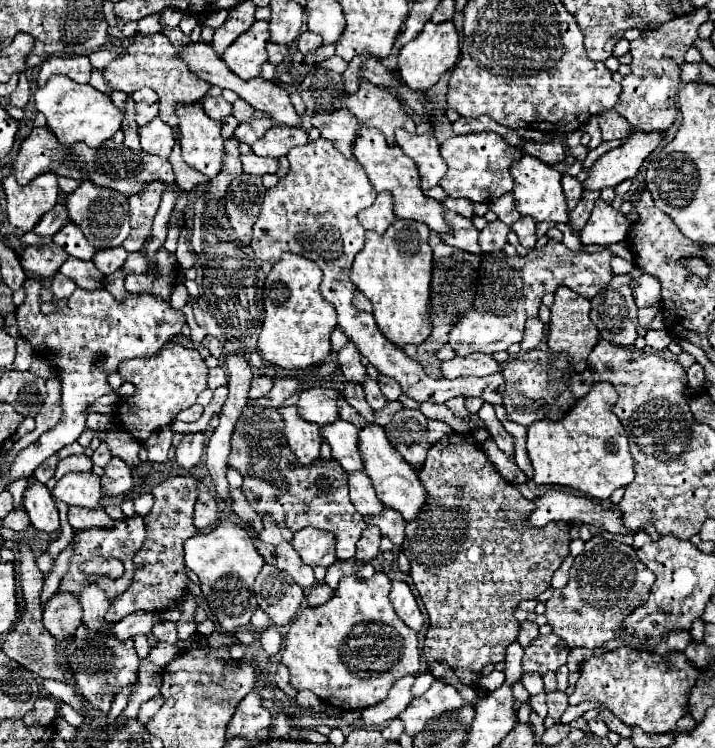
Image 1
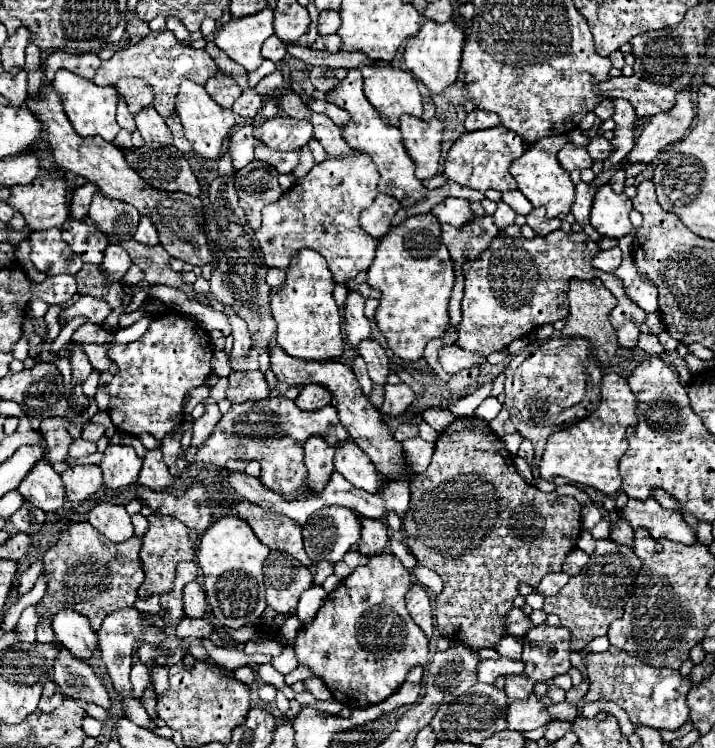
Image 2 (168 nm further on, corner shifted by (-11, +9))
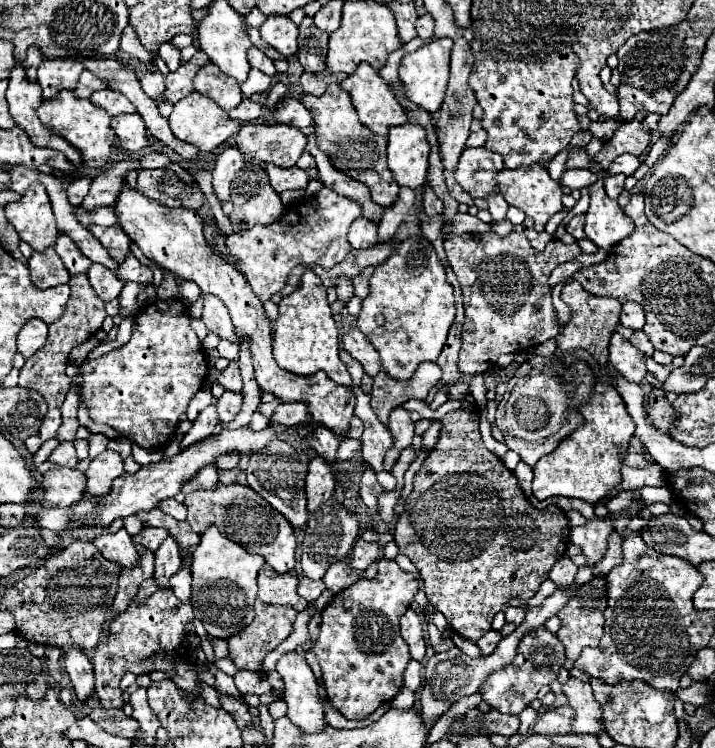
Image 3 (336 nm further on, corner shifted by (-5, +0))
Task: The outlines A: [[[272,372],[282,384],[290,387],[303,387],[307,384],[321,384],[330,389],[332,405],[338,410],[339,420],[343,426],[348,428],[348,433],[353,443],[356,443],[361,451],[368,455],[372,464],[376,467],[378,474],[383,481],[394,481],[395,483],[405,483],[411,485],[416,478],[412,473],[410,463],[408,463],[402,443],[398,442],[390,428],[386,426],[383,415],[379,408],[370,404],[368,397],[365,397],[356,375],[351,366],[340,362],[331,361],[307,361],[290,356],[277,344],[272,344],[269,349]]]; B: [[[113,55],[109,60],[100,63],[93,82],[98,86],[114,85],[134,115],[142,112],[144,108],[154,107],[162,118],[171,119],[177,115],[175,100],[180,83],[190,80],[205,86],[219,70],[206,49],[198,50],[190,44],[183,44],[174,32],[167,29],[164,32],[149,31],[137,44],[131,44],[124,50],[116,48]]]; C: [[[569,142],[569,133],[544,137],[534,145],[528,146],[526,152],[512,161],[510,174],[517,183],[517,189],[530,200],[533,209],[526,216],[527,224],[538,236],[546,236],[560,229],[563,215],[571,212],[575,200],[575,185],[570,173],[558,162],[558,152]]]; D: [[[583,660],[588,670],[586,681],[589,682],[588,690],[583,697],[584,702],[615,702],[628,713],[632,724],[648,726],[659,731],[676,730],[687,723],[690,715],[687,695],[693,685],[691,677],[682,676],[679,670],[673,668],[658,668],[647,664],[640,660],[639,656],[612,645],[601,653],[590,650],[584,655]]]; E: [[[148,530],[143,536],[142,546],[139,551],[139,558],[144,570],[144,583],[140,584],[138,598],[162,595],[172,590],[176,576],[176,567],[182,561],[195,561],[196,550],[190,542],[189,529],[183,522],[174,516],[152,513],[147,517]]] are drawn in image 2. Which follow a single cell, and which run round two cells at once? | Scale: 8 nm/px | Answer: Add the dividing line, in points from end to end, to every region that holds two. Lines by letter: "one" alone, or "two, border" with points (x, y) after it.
A: one
B: two, border (114, 85), (121, 78), (138, 76), (151, 87), (154, 93), (153, 106)
C: two, border (533, 208), (541, 206), (550, 218), (557, 216), (561, 218)
D: one
E: one

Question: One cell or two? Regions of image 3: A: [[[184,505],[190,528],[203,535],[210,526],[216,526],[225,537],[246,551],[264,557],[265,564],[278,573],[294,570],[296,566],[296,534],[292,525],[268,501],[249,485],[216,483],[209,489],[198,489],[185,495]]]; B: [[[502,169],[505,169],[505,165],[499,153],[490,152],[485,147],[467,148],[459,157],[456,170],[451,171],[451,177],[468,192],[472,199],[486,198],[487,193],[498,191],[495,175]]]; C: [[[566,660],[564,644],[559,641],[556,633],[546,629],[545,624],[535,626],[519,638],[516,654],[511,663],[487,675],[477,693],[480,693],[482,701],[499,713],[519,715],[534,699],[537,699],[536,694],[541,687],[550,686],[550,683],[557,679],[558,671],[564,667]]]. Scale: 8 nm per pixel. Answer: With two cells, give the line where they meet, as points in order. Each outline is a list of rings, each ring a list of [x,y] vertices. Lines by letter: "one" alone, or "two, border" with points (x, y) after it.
A: one
B: one
C: one

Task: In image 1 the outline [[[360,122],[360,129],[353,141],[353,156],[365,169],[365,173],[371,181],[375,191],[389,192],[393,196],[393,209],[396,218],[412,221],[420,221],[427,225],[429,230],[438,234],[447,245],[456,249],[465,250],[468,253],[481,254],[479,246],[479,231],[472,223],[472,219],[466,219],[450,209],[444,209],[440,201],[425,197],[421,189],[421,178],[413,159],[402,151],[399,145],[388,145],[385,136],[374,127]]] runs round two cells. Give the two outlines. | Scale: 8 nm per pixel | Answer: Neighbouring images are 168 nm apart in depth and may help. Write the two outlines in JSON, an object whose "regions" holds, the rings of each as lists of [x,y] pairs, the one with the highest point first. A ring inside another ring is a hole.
{"regions":[[[[360,122],[360,129],[353,141],[353,156],[365,169],[365,173],[371,181],[375,191],[389,192],[393,196],[393,209],[396,218],[412,221],[420,221],[427,225],[433,233],[452,233],[452,229],[445,222],[444,208],[440,201],[425,197],[421,189],[421,178],[413,159],[402,151],[399,145],[388,145],[385,136],[374,127]]],[[[444,209],[444,219],[452,229],[452,233],[438,234],[444,243],[468,253],[481,254],[481,246],[478,243],[479,231],[473,225],[472,219],[466,219],[450,209]]]]}

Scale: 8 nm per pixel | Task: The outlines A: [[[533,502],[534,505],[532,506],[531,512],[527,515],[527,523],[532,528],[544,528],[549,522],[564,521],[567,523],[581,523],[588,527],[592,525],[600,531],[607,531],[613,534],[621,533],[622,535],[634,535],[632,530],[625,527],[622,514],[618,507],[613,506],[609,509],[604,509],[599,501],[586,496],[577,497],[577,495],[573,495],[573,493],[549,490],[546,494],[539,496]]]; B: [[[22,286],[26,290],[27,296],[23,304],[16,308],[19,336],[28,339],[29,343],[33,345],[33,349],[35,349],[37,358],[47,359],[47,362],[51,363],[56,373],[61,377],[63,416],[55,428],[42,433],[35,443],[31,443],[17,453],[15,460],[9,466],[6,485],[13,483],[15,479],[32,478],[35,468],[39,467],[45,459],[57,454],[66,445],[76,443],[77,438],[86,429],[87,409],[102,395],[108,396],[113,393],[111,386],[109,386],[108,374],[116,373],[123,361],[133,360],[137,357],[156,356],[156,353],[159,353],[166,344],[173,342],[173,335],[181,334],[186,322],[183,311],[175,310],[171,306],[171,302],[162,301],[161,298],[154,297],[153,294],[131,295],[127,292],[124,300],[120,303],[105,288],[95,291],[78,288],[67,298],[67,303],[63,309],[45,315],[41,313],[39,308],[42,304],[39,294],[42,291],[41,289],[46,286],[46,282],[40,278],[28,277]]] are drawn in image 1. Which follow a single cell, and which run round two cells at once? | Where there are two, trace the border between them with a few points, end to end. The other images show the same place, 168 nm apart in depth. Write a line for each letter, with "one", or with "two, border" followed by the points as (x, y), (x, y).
A: one
B: one

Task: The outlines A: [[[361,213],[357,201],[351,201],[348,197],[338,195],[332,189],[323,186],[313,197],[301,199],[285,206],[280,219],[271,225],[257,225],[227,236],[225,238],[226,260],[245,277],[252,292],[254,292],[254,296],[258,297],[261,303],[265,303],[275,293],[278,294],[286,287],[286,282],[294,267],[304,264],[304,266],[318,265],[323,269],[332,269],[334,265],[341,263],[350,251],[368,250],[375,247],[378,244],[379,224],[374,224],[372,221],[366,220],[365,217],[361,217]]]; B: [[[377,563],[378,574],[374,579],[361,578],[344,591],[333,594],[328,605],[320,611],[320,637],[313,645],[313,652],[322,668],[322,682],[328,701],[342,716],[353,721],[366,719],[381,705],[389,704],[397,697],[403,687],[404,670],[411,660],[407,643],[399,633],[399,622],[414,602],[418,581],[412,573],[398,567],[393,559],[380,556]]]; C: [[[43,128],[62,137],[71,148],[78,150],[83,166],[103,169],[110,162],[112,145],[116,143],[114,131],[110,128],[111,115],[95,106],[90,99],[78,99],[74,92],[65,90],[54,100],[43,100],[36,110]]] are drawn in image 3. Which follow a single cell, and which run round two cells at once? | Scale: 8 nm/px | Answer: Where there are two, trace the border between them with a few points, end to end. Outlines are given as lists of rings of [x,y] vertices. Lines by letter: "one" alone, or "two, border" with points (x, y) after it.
A: two, border (360, 217), (349, 227), (346, 235), (347, 242), (352, 250)
B: one
C: one

